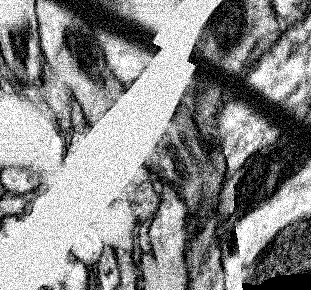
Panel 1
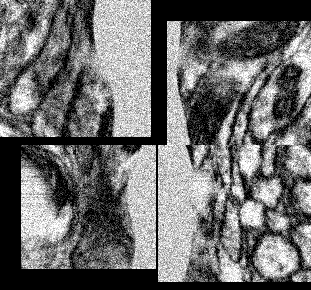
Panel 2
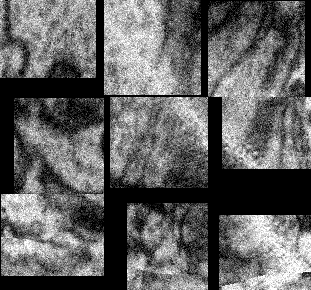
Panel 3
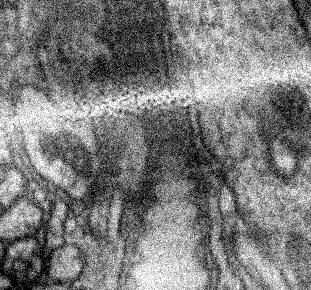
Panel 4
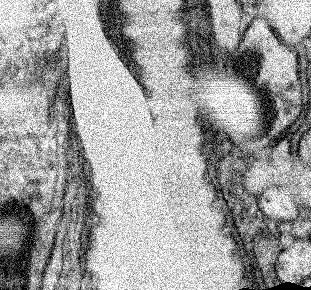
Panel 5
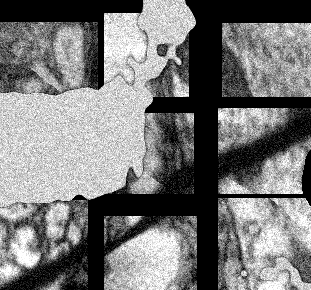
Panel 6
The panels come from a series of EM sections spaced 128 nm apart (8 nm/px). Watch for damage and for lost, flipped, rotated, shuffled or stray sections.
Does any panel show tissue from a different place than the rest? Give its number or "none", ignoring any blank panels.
none

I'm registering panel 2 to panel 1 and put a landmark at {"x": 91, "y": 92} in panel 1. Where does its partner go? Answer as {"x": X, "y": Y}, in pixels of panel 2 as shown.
{"x": 217, "y": 128}

